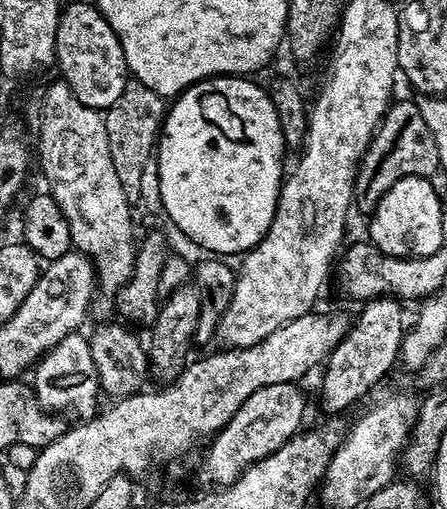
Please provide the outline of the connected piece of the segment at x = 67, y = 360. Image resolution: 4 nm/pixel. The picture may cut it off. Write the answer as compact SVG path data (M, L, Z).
M79 331L65 335L61 343L54 345L49 352L39 358L33 369L33 374L35 373L33 388L40 405L49 413L62 415L79 423L94 419L100 408L99 397L101 398L91 342L86 336L82 337L83 335Z

